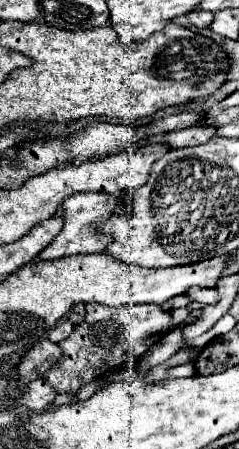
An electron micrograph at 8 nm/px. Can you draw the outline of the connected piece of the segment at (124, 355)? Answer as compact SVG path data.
M89 303L85 305L85 309L87 309L85 321L73 329L69 339L63 339L59 343L59 347L63 349L63 359L59 359L41 377L57 393L75 395L83 385L95 381L107 371L117 369L119 363L135 363L161 335L177 327L177 323L173 323L171 313L163 311L161 305L107 307Z

